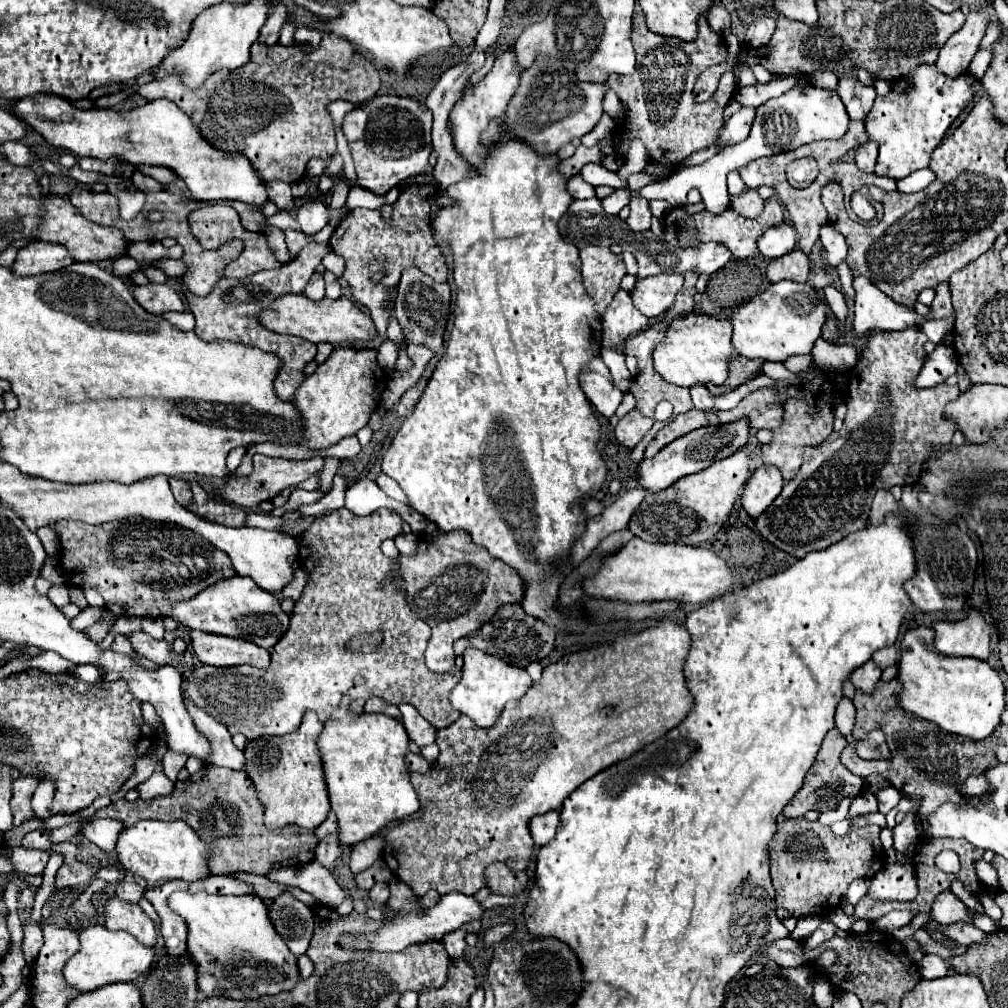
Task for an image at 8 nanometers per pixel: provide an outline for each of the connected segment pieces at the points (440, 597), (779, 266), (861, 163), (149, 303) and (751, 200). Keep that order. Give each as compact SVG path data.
M466 531L438 533L432 537L422 535L418 539L418 555L414 559L400 555L400 565L408 593L406 601L432 629L426 665L438 673L446 673L454 667L452 643L456 639L478 631L500 605L518 603L524 591L516 571L504 561L494 559L484 547L474 545Z
M794 249L794 251L782 255L780 259L770 261L766 275L768 275L770 283L778 283L784 279L790 279L796 283L806 283L808 275L810 275L810 261L800 249Z
M866 141L864 145L860 145L856 149L856 165L864 171L864 173L874 173L874 165L876 165L876 157L878 157L878 143L876 141Z
M148 283L148 285L140 285L134 289L134 299L150 313L162 315L166 311L184 311L184 303L180 299L180 295L166 283L156 285L156 283Z
M746 189L740 195L730 197L730 209L738 211L738 215L746 219L754 219L764 209L764 199L758 195L756 189Z

